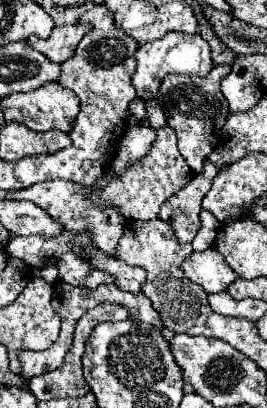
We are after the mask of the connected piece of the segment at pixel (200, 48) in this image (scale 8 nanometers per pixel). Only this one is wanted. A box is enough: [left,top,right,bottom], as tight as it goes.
[132,31,212,99]

